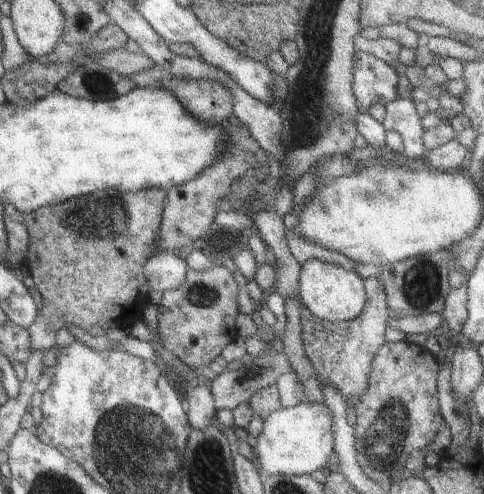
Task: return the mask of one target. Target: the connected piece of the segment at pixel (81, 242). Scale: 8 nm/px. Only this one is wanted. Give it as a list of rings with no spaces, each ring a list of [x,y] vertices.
[[[149,188],[138,192],[102,189],[46,205],[24,215],[30,236],[25,273],[32,276],[35,288],[42,296],[40,312],[27,328],[32,353],[38,350],[48,352],[55,344],[56,332],[66,326],[77,326],[92,336],[109,337],[112,331],[120,336],[142,319],[144,308],[149,304],[150,291],[143,268],[146,260],[153,255],[152,250],[160,234],[168,191],[166,188]]]

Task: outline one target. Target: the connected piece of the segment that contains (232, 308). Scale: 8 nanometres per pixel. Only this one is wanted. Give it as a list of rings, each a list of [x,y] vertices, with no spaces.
[[[216,266],[208,270],[190,270],[178,288],[164,292],[158,310],[158,332],[163,348],[170,350],[191,370],[208,366],[238,336],[239,286],[228,268]]]

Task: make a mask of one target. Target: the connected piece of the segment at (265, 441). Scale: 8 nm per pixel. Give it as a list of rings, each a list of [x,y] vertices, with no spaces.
[[[301,402],[292,407],[279,407],[263,417],[263,428],[257,437],[254,454],[258,468],[265,476],[310,475],[314,470],[329,464],[334,455],[334,434],[332,434],[332,414],[324,402]]]

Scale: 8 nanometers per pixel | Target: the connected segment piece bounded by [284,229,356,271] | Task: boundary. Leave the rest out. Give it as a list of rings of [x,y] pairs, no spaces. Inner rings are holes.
[[[286,229],[286,246],[290,250],[290,254],[298,260],[300,264],[306,262],[308,259],[318,259],[324,262],[334,263],[346,270],[355,270],[356,261],[349,259],[348,257],[340,254],[339,252],[330,252],[302,236],[298,236],[294,230]]]

